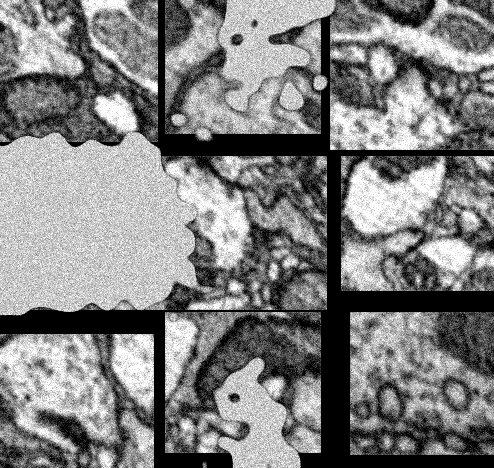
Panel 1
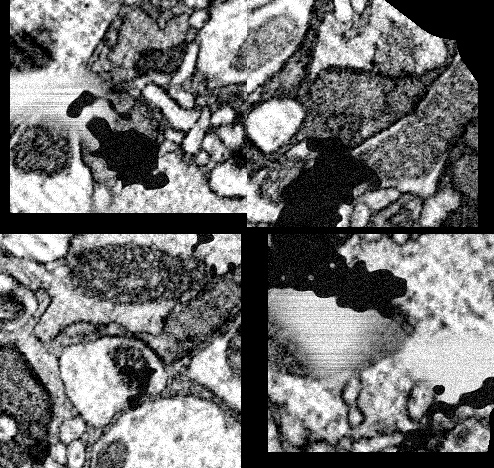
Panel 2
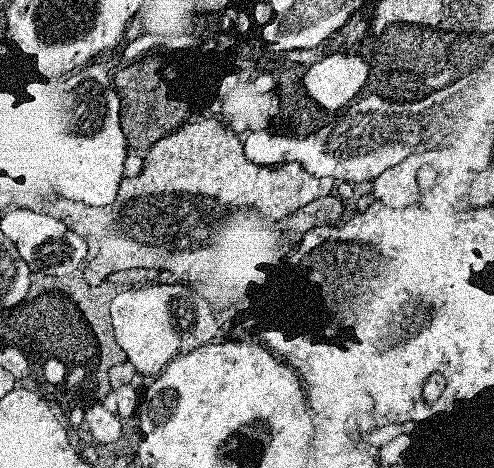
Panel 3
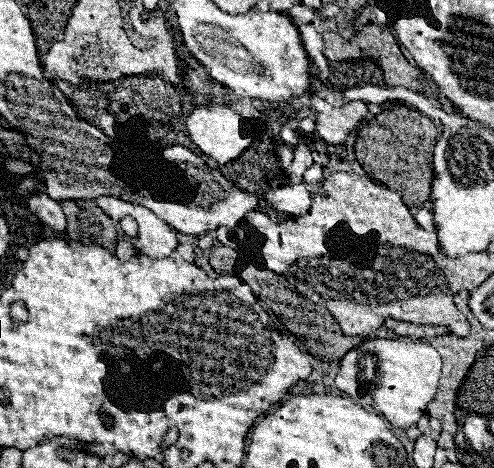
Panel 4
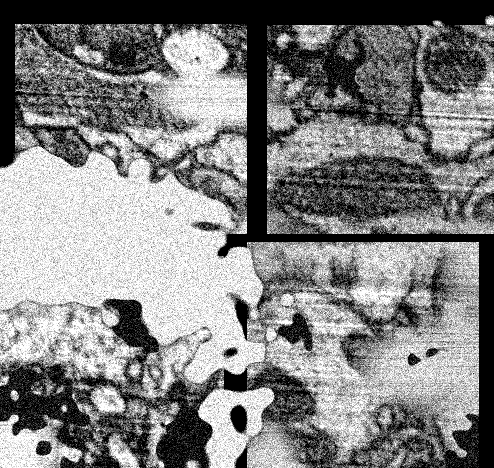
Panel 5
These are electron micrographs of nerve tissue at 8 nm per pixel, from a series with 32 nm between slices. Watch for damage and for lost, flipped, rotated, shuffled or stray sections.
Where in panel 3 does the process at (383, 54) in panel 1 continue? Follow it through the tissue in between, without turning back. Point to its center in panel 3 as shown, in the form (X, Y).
(426, 174)

